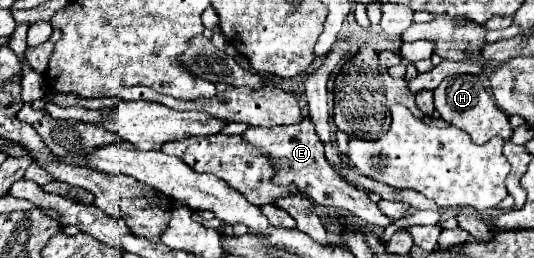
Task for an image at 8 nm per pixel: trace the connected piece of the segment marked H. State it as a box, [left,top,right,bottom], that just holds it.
[434,74,514,144]

